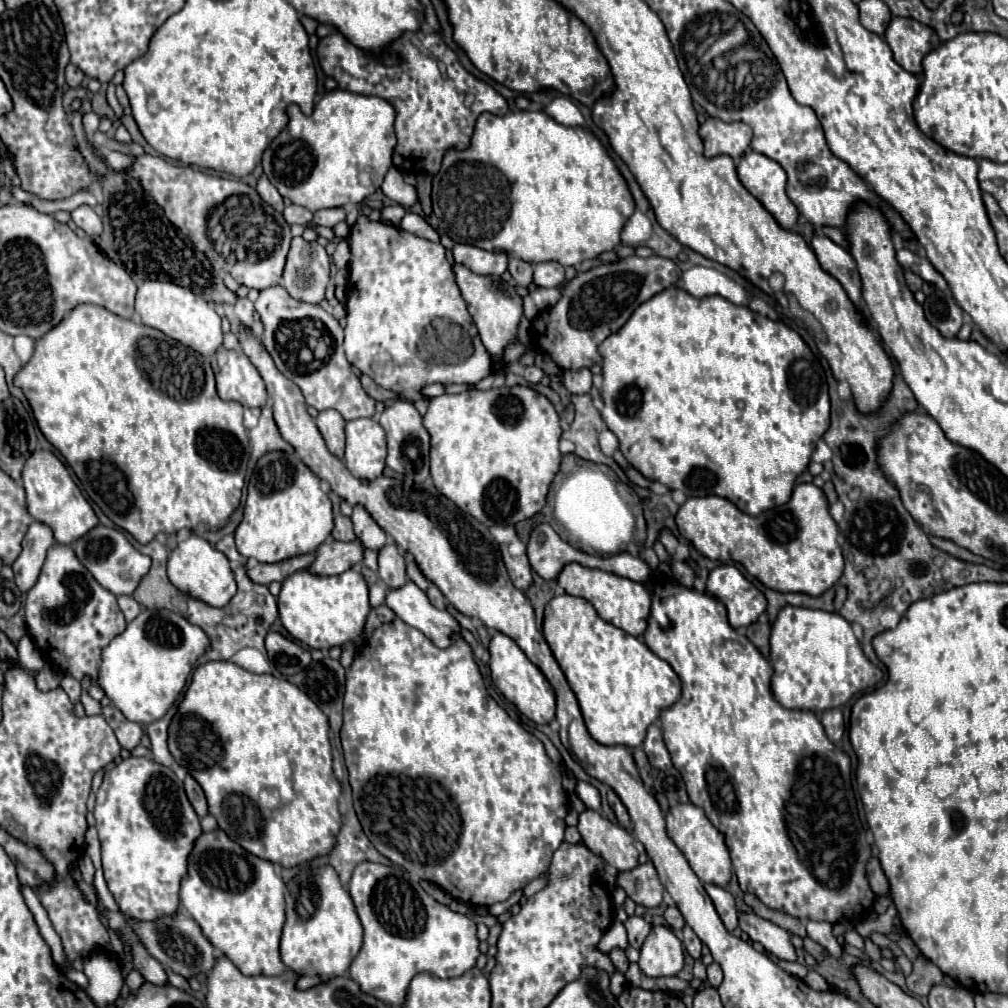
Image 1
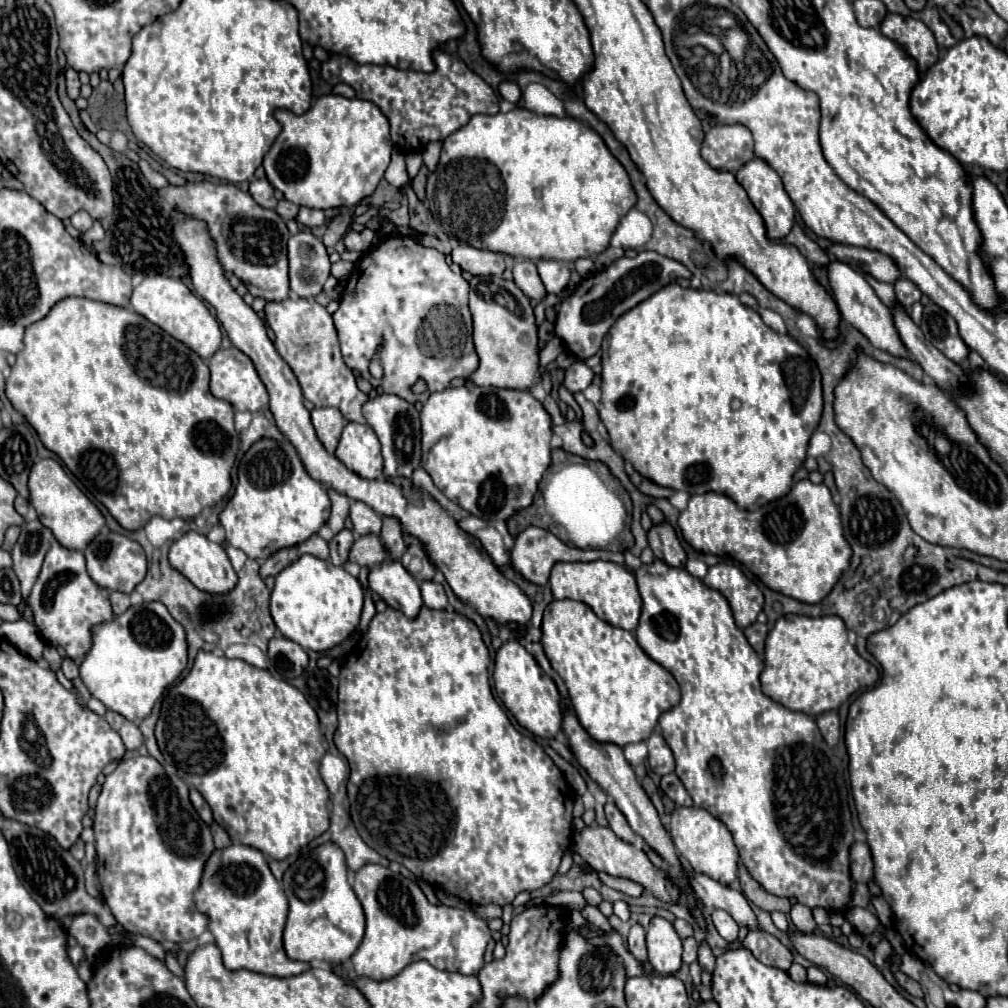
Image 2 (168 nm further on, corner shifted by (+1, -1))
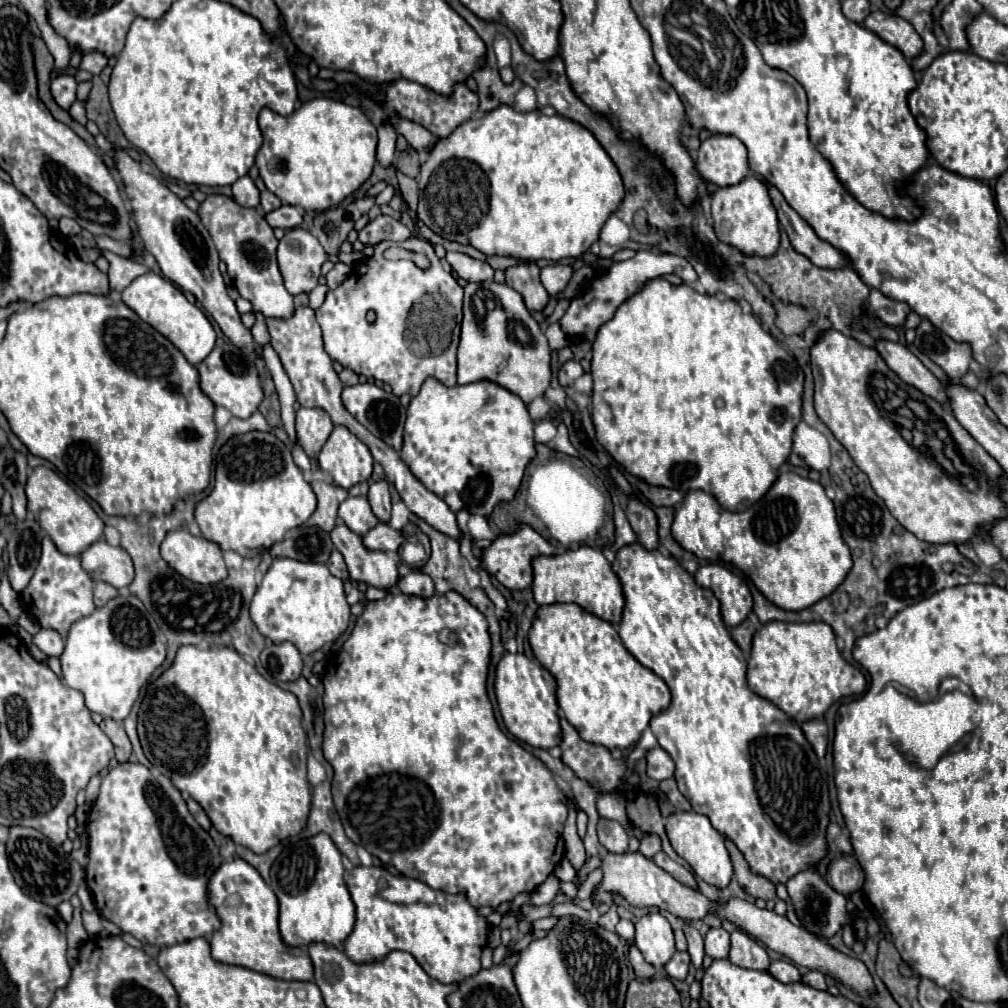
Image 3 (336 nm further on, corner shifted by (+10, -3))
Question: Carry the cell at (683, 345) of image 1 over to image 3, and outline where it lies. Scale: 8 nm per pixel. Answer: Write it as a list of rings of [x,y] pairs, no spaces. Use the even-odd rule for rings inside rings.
[[[664,278],[648,280],[640,292],[630,296],[624,304],[618,306],[612,320],[602,324],[592,346],[592,420],[596,426],[596,440],[610,452],[610,456],[622,464],[630,474],[646,480],[654,486],[674,488],[680,492],[704,490],[712,494],[724,510],[740,510],[746,504],[760,500],[778,476],[778,468],[786,462],[792,450],[792,432],[802,420],[802,384],[804,374],[796,358],[784,350],[768,332],[762,330],[754,314],[744,314],[740,304],[734,300],[718,300],[716,296],[700,294],[688,284],[670,284]]]

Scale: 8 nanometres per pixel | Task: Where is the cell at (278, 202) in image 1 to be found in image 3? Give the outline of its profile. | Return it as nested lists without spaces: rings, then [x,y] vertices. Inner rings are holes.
[[[242,176],[232,184],[232,198],[244,208],[256,208],[260,204],[260,192],[250,176]]]

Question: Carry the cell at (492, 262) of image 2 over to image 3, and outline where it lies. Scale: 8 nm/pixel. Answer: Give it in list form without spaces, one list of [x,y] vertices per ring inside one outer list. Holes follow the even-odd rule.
[[[448,252],[446,260],[452,266],[452,270],[466,282],[486,282],[486,280],[492,280],[494,276],[494,270],[488,262],[470,258],[462,252]]]

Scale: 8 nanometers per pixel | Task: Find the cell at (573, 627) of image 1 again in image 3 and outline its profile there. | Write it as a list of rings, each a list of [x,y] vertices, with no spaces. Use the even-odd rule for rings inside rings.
[[[550,604],[540,606],[528,634],[532,652],[536,660],[556,678],[558,706],[562,708],[566,720],[580,732],[582,740],[590,744],[606,746],[608,750],[632,748],[642,732],[648,728],[648,722],[660,710],[670,706],[670,690],[666,682],[656,676],[652,670],[642,666],[622,644],[614,626],[598,616],[586,612],[578,604]]]

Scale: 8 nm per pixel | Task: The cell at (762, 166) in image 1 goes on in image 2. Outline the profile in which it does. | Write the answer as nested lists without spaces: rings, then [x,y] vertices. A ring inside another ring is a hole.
[[[753,158],[749,162],[745,162],[739,170],[737,170],[737,180],[739,184],[747,190],[753,206],[757,208],[757,212],[763,216],[763,222],[765,222],[765,228],[767,228],[767,234],[771,240],[779,240],[779,238],[785,238],[789,234],[789,230],[793,228],[793,222],[795,222],[795,208],[793,208],[793,202],[791,198],[787,196],[785,188],[783,188],[783,182],[779,178],[779,174],[763,160],[763,158]]]

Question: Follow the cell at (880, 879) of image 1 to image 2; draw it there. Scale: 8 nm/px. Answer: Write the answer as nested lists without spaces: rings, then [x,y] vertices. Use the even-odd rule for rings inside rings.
[[[855,842],[851,850],[851,874],[855,882],[869,884],[873,880],[873,858],[871,850],[863,842]]]

